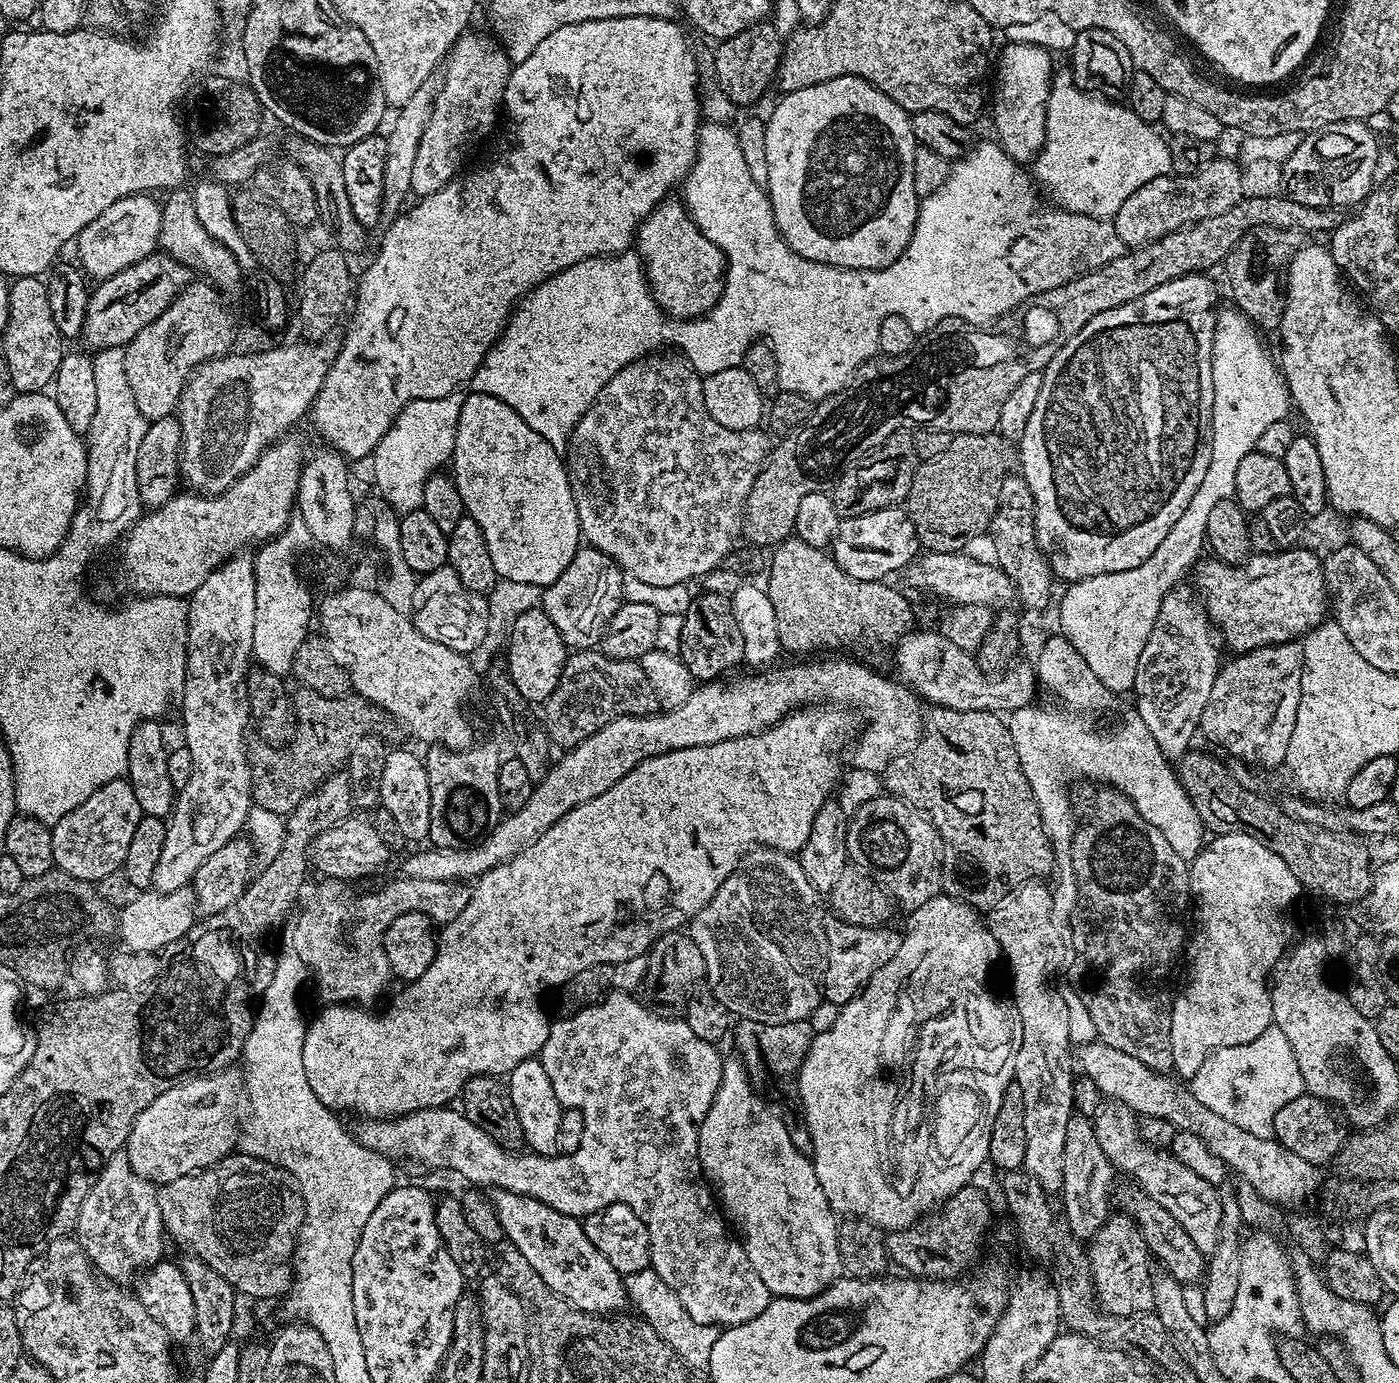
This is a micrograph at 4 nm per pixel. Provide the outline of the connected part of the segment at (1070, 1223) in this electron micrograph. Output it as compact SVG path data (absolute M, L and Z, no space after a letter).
M1073 1113L1066 1126L1065 1151L1062 1154L1062 1180L1060 1191L1066 1227L1081 1242L1089 1241L1111 1217L1110 1192L1116 1178L1112 1163L1098 1143L1095 1123L1087 1116Z

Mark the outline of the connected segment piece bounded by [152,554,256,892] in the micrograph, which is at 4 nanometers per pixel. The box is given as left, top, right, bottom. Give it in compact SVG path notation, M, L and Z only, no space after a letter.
M237 554L225 564L219 564L194 590L188 601L188 641L184 654L184 682L178 696L180 716L184 719L183 747L190 750L194 770L190 782L179 789L172 815L167 817L166 843L154 870L152 888L157 892L173 892L191 885L194 874L214 850L237 839L248 823L252 802L252 768L250 756L244 752L244 735L250 732L250 717L247 704L247 676L254 642L254 560L251 555Z

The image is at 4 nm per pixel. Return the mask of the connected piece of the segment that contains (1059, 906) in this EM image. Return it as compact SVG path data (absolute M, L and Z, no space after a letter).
M1029 706L1026 708L1019 709L1015 714L1009 715L1007 717L1006 723L1008 729L1010 730L1010 738L1014 738L1014 750L1018 753L1018 762L1022 766L1022 774L1026 774L1026 782L1030 782L1030 790L1034 794L1034 802L1038 806L1040 811L1040 817L1042 818L1042 830L1046 834L1046 838L1052 843L1052 850L1054 853L1054 887L1052 888L1052 917L1054 922L1058 925L1064 926L1069 923L1072 911L1076 908L1076 879L1074 878L1074 870L1072 869L1072 835L1076 833L1076 826L1078 823L1077 813L1074 811L1074 804L1072 808L1072 800L1068 797L1068 783L1071 780L1076 780L1081 776L1084 780L1096 780L1092 782L1099 782L1104 786L1111 786L1116 789L1116 791L1122 793L1130 803L1138 810L1138 814L1142 814L1142 818L1146 818L1146 822L1150 822L1150 826L1158 826L1158 830L1162 830L1162 835L1165 836L1166 842L1170 842L1170 846L1174 846L1174 850L1178 850L1178 854L1183 860L1191 862L1195 856L1200 853L1201 848L1204 847L1206 843L1206 829L1204 824L1198 818L1198 810L1194 810L1194 806L1190 802L1190 798L1186 794L1186 790L1183 785L1180 784L1180 777L1176 775L1176 769L1170 763L1170 761L1165 758L1162 754L1162 750L1158 748L1158 744L1155 742L1154 737L1148 729L1142 718L1134 710L1128 710L1120 716L1120 725L1117 728L1092 728L1092 724L1084 716L1059 716L1056 712L1047 712L1044 708L1036 708L1037 706Z

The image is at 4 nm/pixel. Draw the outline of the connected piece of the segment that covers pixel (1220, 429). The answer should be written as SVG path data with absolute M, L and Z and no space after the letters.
M1235 307L1217 311L1212 351L1214 406L1210 466L1206 466L1202 486L1194 490L1194 498L1190 498L1186 510L1182 510L1182 518L1170 526L1170 534L1162 538L1158 550L1154 550L1142 566L1134 566L1134 570L1118 570L1114 574L1098 574L1069 583L1064 597L1059 597L1059 631L1068 637L1074 650L1082 654L1098 682L1113 694L1133 691L1138 660L1154 630L1163 599L1201 559L1200 551L1206 548L1206 522L1210 522L1214 506L1235 497L1234 474L1238 474L1238 462L1254 451L1258 437L1270 425L1289 415L1288 385L1277 361L1268 357L1256 335L1257 329Z

